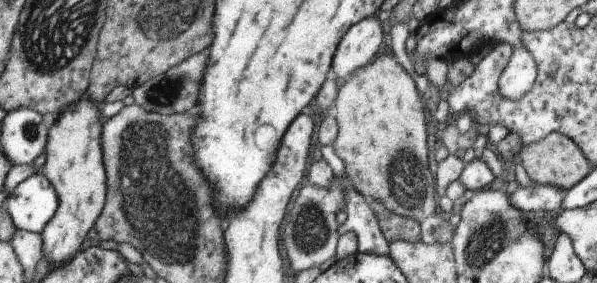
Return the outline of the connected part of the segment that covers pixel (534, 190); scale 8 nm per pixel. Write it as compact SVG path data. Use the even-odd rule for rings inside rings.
M533 184L518 188L510 193L511 207L522 212L527 211L560 211L561 202L566 191L549 184Z

